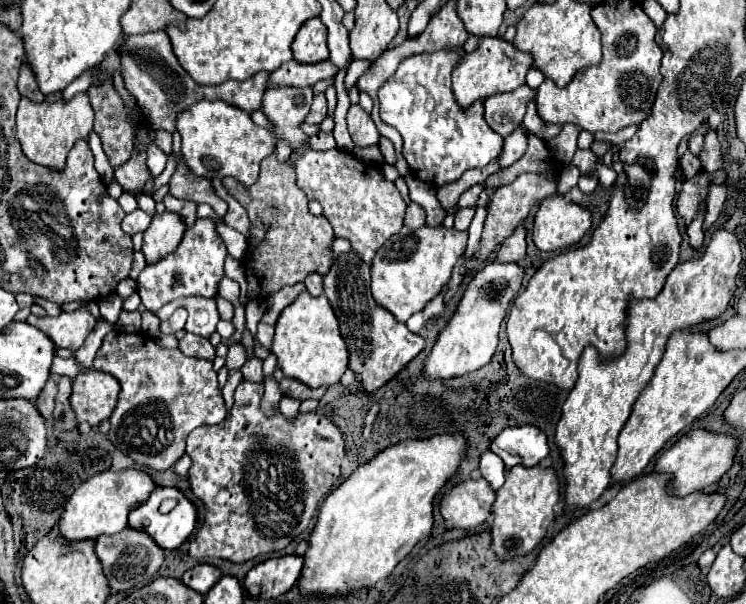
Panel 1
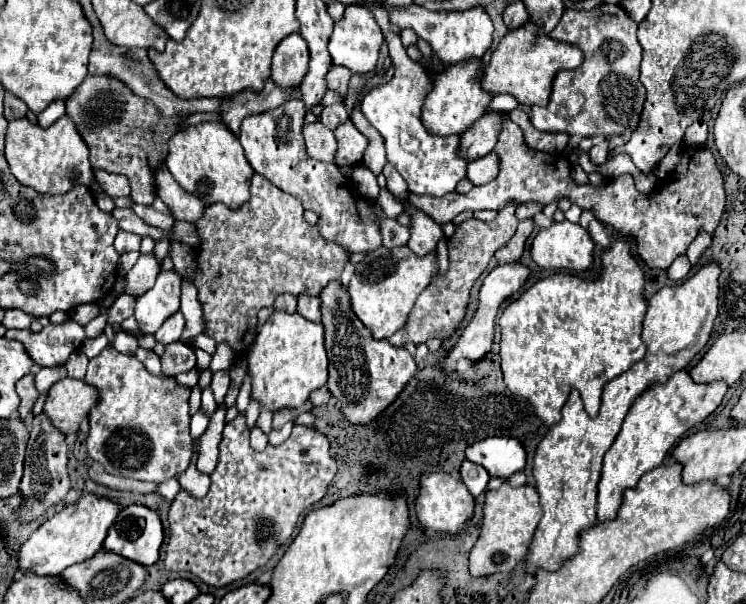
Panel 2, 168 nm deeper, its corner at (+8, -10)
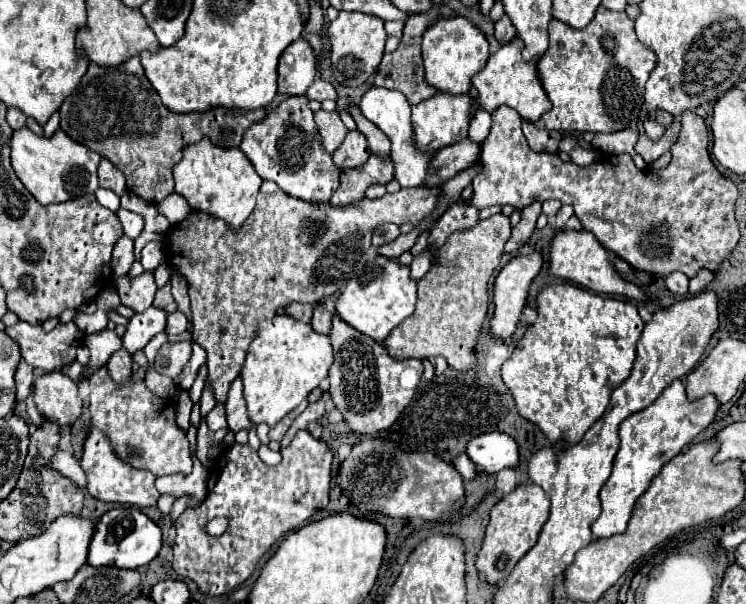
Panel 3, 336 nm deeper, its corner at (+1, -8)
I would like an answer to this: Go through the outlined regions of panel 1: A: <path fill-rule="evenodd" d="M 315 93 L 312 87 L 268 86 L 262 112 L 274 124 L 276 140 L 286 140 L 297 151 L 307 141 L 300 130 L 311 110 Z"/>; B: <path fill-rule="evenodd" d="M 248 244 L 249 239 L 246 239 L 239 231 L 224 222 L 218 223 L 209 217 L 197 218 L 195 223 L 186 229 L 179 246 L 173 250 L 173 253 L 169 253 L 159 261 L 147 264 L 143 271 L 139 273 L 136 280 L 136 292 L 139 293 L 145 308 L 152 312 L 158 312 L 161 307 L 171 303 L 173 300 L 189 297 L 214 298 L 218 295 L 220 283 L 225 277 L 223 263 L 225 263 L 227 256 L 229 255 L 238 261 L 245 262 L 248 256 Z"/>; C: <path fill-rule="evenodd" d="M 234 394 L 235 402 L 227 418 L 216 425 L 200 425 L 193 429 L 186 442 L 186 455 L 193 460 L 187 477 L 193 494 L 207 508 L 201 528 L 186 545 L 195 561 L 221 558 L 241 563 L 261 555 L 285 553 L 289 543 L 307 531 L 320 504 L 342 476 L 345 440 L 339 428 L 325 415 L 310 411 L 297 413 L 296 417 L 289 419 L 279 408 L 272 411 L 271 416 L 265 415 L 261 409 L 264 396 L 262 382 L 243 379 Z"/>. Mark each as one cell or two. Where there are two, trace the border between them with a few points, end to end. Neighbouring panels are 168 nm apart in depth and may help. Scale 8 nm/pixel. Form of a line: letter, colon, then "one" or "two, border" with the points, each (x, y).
A: one
B: two, border (216, 222), (217, 231), (221, 235), (220, 238), (229, 254)
C: one

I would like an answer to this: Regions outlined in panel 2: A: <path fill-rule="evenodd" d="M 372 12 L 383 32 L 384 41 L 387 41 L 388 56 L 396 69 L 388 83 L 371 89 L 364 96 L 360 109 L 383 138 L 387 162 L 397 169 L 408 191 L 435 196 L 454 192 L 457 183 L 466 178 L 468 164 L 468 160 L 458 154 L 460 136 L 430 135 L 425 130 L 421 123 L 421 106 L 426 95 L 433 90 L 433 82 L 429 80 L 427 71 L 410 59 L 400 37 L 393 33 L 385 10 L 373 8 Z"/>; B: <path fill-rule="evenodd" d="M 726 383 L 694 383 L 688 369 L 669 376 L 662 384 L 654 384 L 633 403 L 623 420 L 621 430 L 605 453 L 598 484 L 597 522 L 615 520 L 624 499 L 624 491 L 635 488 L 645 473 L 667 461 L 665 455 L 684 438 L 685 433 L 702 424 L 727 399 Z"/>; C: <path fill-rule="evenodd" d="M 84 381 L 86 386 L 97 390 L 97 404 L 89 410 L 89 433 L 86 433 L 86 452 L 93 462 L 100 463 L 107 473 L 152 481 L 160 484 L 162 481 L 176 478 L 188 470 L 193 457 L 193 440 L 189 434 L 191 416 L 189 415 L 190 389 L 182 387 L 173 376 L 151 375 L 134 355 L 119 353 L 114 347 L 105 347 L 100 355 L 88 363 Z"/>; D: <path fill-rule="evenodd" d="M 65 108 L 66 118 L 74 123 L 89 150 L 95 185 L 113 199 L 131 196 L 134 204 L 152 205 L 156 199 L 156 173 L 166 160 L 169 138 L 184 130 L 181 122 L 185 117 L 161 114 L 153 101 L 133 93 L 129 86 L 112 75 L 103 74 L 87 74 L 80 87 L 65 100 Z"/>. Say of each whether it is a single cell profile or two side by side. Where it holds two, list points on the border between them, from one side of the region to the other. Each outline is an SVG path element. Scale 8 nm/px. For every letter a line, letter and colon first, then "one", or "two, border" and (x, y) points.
A: one
B: one
C: one
D: two, border (94, 169), (101, 168), (108, 172), (121, 174), (129, 183), (130, 195)

